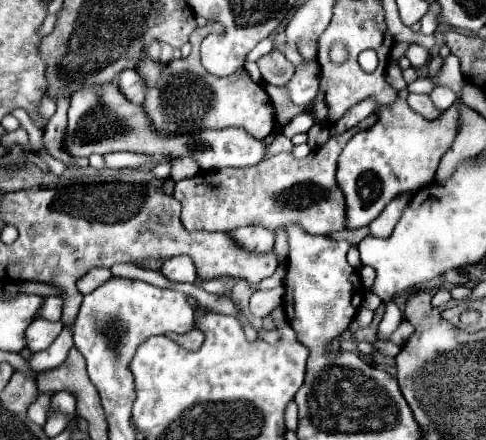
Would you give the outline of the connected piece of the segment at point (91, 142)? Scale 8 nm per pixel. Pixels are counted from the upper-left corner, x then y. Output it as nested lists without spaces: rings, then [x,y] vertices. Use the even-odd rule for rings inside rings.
[[[115,81],[107,83],[107,85],[91,85],[91,87],[83,87],[79,91],[73,93],[71,97],[71,107],[69,107],[69,127],[67,127],[67,139],[65,139],[65,149],[73,155],[73,157],[89,157],[91,153],[111,153],[111,151],[133,151],[133,153],[143,153],[143,155],[153,155],[153,157],[183,157],[189,155],[191,159],[195,159],[199,163],[199,167],[205,171],[217,171],[223,167],[249,167],[249,165],[257,165],[261,159],[265,159],[265,149],[267,145],[255,137],[251,137],[247,131],[243,129],[203,129],[197,133],[159,133],[153,125],[151,119],[147,117],[143,105],[135,105],[131,103],[121,91],[119,85]]]

